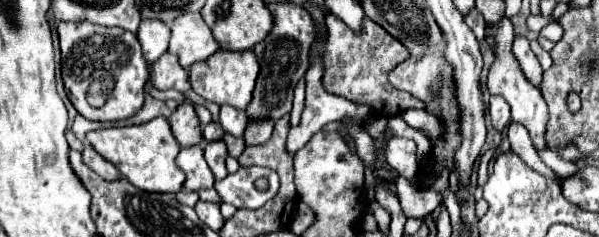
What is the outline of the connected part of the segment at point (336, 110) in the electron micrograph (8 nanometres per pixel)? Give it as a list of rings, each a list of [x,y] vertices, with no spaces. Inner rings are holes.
[[[317,21],[315,23],[315,41],[311,45],[311,67],[305,75],[305,87],[307,87],[307,99],[305,99],[305,111],[301,115],[301,123],[297,127],[291,127],[289,129],[289,137],[287,137],[287,149],[291,153],[295,153],[297,149],[301,149],[317,131],[321,131],[327,123],[331,121],[341,121],[345,117],[353,119],[355,123],[363,123],[369,115],[371,115],[371,109],[367,105],[351,105],[347,99],[339,97],[339,95],[331,95],[323,89],[321,85],[321,69],[323,69],[323,51],[325,51],[325,41],[327,41],[327,31],[323,25],[319,25]]]

